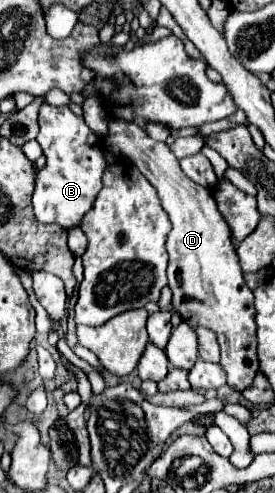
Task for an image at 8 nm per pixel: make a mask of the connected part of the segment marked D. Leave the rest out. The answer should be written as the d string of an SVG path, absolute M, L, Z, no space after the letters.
M110 117L104 145L116 157L130 161L158 191L158 197L172 223L172 231L168 233L166 241L166 251L170 255L168 287L174 293L172 305L192 327L206 327L218 335L222 351L220 365L228 375L228 385L240 393L252 385L252 379L258 371L254 295L244 281L236 245L230 239L230 229L224 217L214 205L212 191L188 179L170 147L154 141L136 123Z

